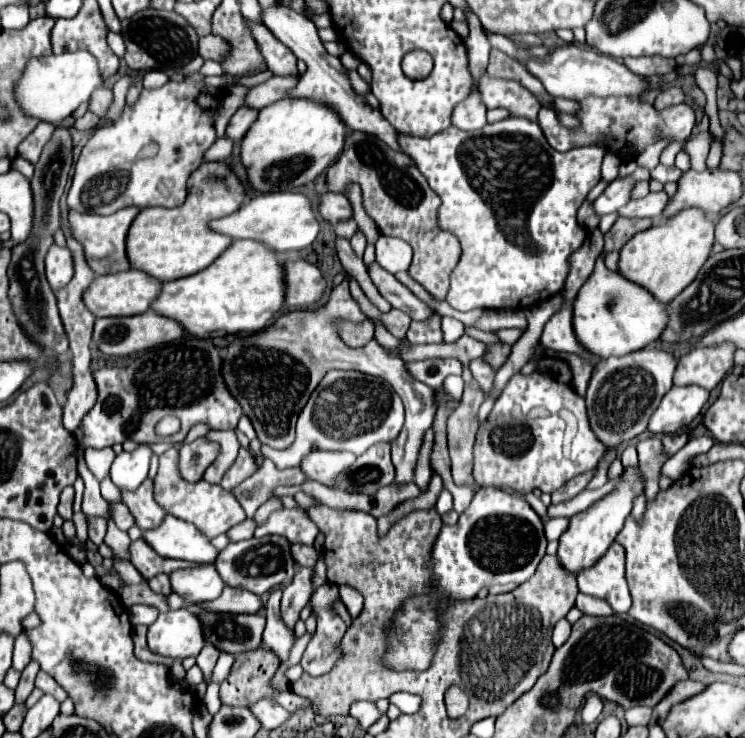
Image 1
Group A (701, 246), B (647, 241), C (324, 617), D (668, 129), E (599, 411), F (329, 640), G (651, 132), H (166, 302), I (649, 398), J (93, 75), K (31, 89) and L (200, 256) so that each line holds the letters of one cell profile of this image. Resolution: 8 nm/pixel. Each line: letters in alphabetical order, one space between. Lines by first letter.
A B
C F
D G
E I
H
J K
L

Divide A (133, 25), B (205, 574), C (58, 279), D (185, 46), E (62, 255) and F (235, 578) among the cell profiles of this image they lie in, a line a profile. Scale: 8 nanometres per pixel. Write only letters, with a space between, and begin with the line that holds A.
A D
B
C E
F

